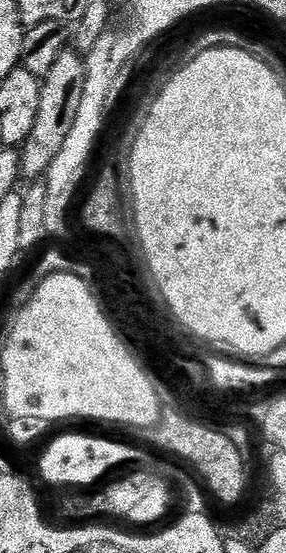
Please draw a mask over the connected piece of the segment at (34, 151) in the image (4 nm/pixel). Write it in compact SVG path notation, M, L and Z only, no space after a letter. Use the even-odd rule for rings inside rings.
M66 50L50 66L50 74L42 77L42 103L38 106L38 118L34 122L34 130L30 130L30 138L19 149L20 175L25 181L36 182L47 177L54 158L58 158L66 137L74 127L74 117L78 115L78 106L82 102L82 90L86 86L86 66L84 56L75 50Z

